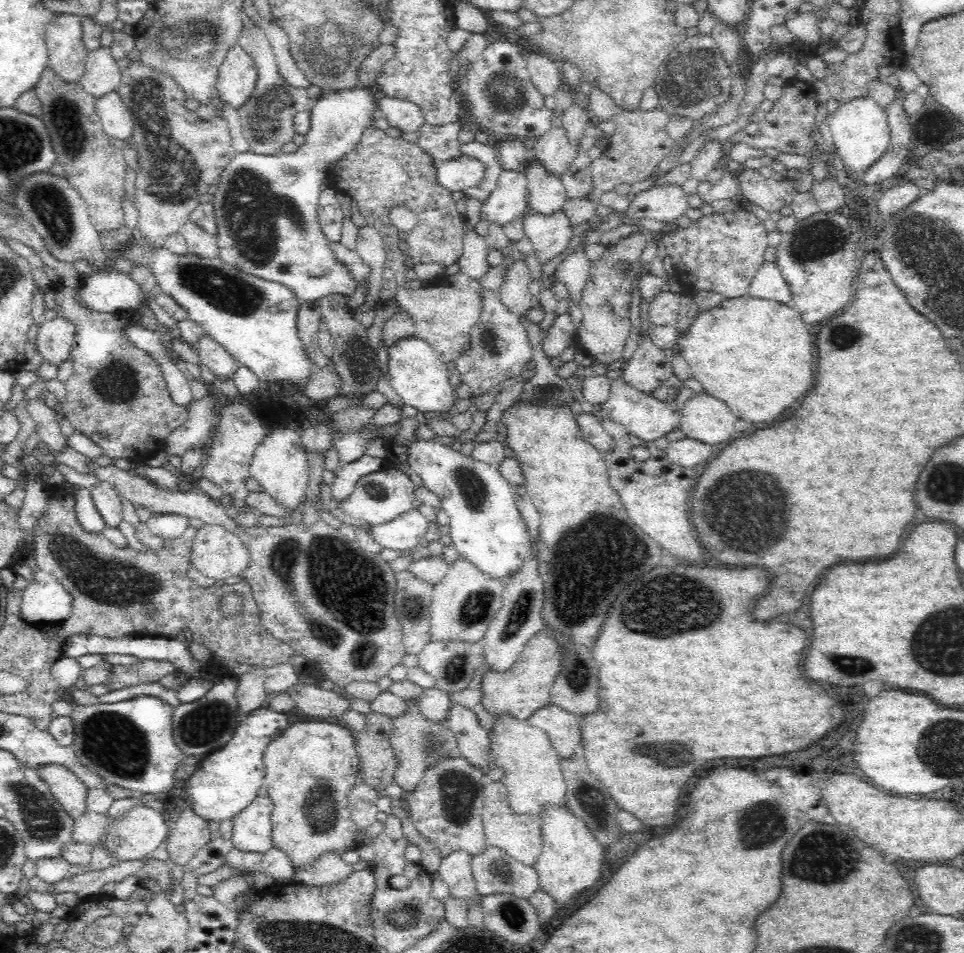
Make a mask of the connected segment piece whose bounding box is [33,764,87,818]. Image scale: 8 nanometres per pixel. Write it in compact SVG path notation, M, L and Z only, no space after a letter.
M42 764L37 765L33 770L48 785L50 792L54 795L55 801L65 809L65 812L68 812L74 818L86 812L86 785L66 766L62 764Z

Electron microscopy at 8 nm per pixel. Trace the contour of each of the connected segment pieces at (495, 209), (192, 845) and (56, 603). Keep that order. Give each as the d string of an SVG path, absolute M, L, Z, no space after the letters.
M503 170L494 191L482 200L479 211L482 218L500 228L529 213L528 183L525 173Z
M186 808L179 814L178 820L170 825L167 837L167 850L172 865L185 864L209 840L212 830L209 820L198 815L194 808Z
M28 556L27 564L32 566L36 573L36 580L32 580L21 592L20 614L27 624L61 623L68 620L72 610L76 608L74 597L58 579L51 573L35 568L32 557Z

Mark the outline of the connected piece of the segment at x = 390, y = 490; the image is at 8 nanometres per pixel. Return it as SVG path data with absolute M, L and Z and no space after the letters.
M392 465L392 472L377 469L376 472L365 474L356 484L351 496L340 504L346 513L354 518L364 519L366 524L375 525L396 520L412 508L414 489L417 481L413 476L408 476L402 468Z

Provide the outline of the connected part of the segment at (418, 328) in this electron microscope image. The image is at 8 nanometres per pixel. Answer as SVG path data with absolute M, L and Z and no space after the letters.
M458 272L455 276L444 278L442 286L411 290L404 288L399 296L397 306L412 319L414 337L428 344L446 362L455 362L466 341L471 336L473 327L478 324L484 310L483 285L476 278L470 278Z

